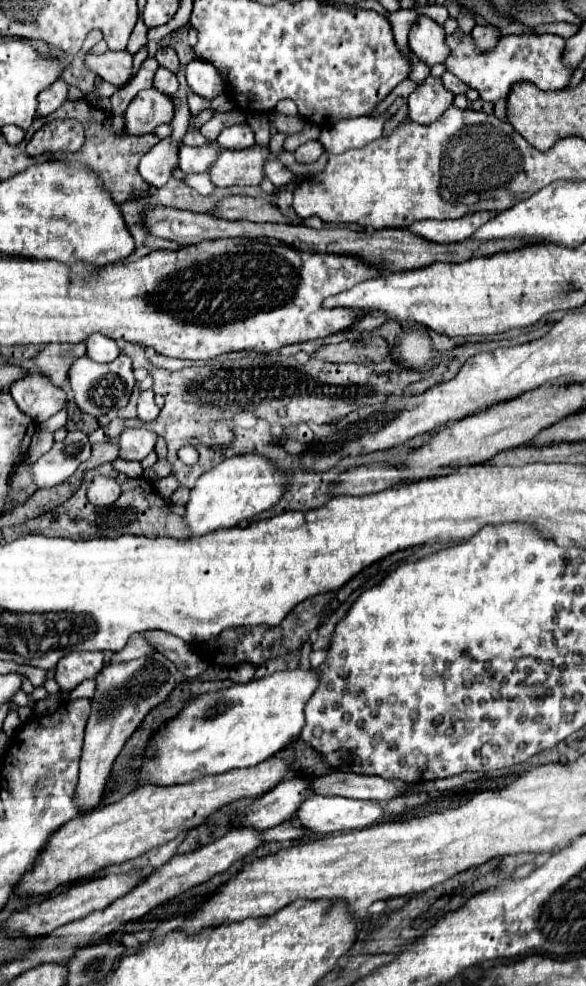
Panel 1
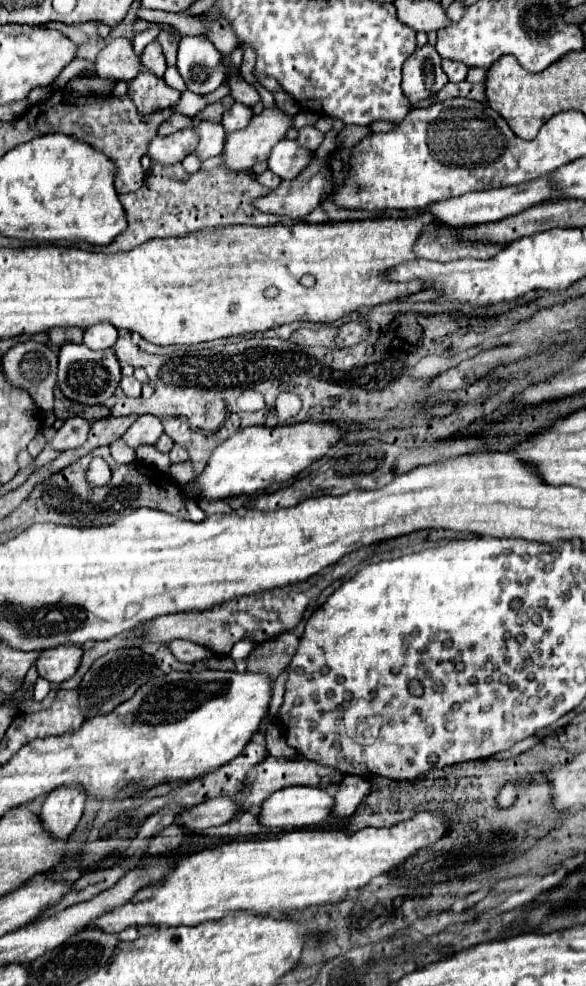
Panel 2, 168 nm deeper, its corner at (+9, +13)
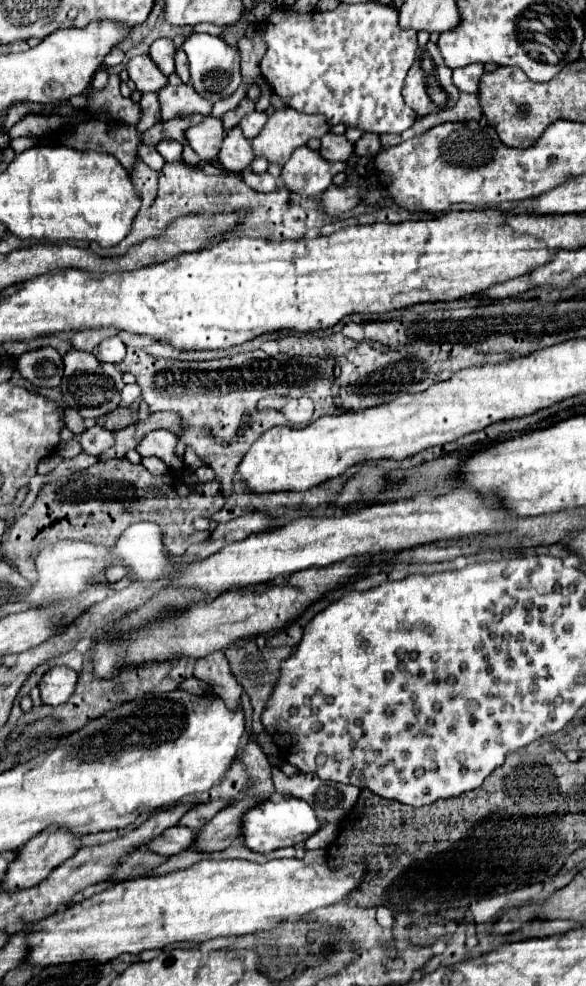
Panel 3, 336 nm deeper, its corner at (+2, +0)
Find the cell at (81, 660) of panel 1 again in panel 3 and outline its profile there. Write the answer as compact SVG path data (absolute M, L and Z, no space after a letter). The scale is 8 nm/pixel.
M64 665L52 667L50 671L44 673L44 677L38 683L42 703L48 703L48 705L66 703L76 689L76 681L78 681L78 673L74 669Z

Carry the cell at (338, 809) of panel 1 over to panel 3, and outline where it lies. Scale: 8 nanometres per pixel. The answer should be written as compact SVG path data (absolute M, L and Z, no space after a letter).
M282 797L282 799L268 799L260 809L252 809L248 817L244 817L244 843L248 849L256 853L270 853L280 847L290 847L304 843L320 829L320 821L312 805L296 797Z

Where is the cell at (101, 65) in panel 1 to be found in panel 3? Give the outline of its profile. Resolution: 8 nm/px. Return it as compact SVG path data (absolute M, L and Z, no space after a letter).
M138 55L132 57L126 65L126 71L130 75L130 79L134 81L136 89L146 93L146 91L160 91L168 79L160 73L160 69L156 69L156 65L152 63L152 59L148 55Z

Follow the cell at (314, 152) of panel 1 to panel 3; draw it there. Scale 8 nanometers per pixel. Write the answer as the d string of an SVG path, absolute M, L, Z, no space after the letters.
M326 133L322 139L320 139L320 155L326 159L326 161L346 161L352 151L354 151L354 145L346 141L344 135L334 135L334 133Z

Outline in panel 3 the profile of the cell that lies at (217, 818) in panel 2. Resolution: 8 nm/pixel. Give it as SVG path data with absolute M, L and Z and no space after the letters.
M170 827L166 829L160 837L156 837L154 843L150 843L146 849L150 851L156 851L160 855L166 855L166 857L172 857L180 851L186 851L192 847L192 843L196 841L198 837L198 831L194 829L188 829L188 827Z

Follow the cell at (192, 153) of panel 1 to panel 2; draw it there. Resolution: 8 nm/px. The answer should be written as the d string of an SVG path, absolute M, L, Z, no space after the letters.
M199 122L197 124L197 132L199 132L199 146L197 146L197 154L201 160L207 160L211 156L219 156L225 148L225 128L221 128L221 124L213 124L213 122Z

